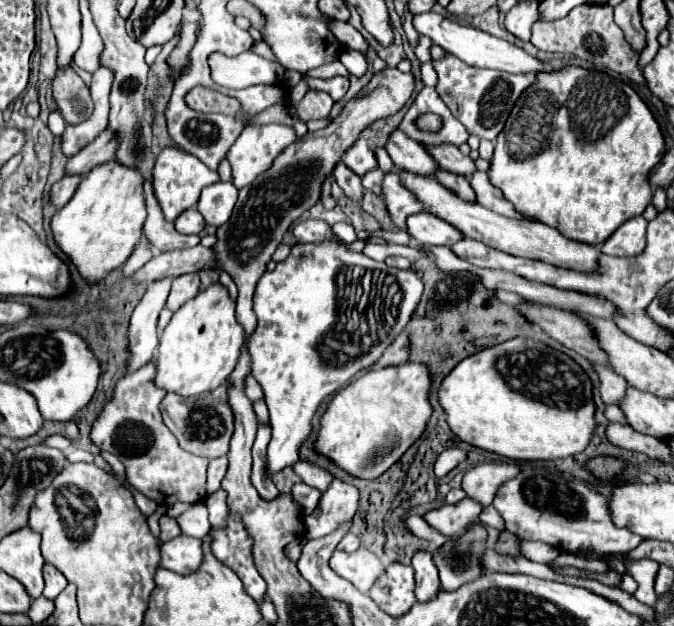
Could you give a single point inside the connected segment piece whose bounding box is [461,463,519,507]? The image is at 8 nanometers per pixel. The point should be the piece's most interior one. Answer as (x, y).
(481, 482)

